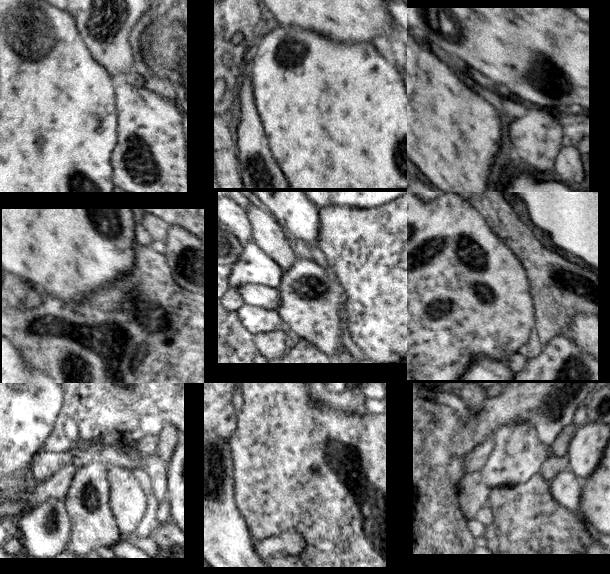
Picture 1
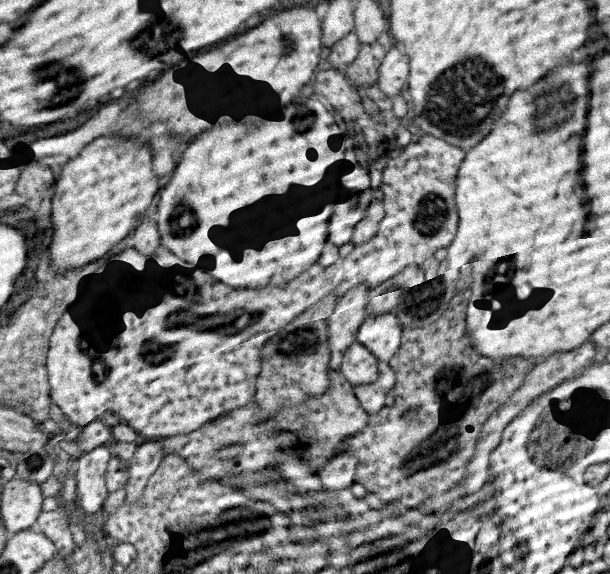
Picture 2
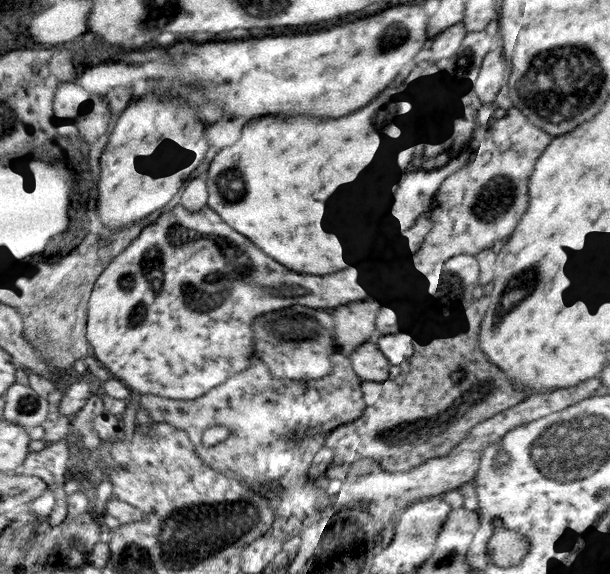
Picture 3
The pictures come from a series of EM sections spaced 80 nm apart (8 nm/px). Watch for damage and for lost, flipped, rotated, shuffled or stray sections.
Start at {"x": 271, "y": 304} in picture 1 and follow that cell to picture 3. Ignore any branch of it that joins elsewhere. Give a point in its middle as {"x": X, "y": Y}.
{"x": 371, "y": 365}

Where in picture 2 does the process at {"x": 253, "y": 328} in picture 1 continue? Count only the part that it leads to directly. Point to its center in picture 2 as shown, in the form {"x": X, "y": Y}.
{"x": 370, "y": 398}

